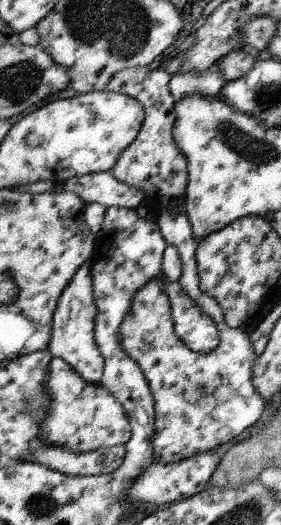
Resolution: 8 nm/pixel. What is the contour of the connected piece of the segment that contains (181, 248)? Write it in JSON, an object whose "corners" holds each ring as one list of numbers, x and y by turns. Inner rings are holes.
{"corners":[[166,206,156,215,160,235,167,244,177,249,181,261,178,283,213,322,219,332,219,343,214,350,201,354,193,352,175,335,175,321,168,295,167,275,152,278,135,291,128,313,117,331,121,347,140,368,153,397,155,418,151,446,154,461,171,464,194,457,200,452,212,452,232,441,248,425,254,425,264,401,251,382,251,365,255,361,250,334,224,323,220,308,214,299,198,289,195,268,196,242,187,215,176,206]]}

